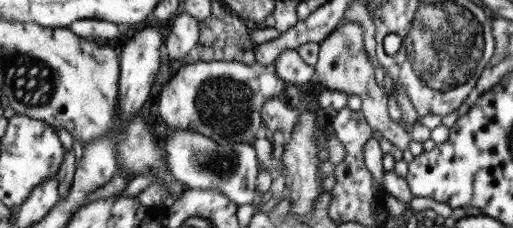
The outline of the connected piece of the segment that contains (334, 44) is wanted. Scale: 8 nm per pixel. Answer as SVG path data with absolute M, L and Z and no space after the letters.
M346 23L344 26L336 28L324 41L319 43L317 61L313 66L313 71L316 76L315 80L320 86L324 86L330 91L359 97L360 105L357 109L361 111L372 131L380 132L398 150L402 151L408 148L408 141L411 140L409 133L400 124L388 118L386 87L380 88L374 81L373 66L364 50L362 27L358 23Z

